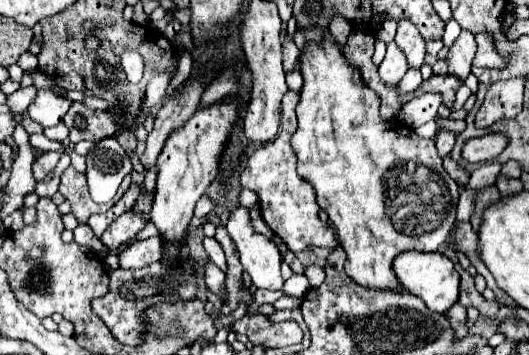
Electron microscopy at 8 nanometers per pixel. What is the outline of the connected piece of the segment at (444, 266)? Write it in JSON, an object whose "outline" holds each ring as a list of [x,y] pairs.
{"outline":[[[407,250],[399,254],[393,260],[393,272],[399,280],[399,284],[411,292],[413,296],[419,296],[429,310],[433,312],[447,312],[455,302],[459,294],[459,274],[453,268],[453,262],[441,254],[441,252],[417,252],[417,250]]]}

